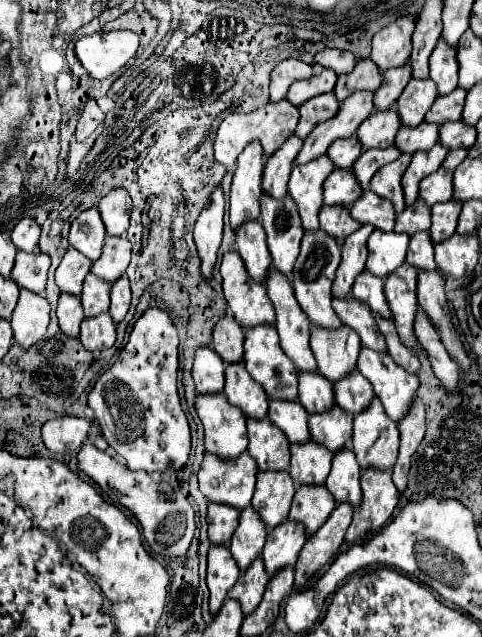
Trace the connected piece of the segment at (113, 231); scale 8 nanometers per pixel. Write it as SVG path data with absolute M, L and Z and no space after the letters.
M112 189L106 197L98 203L102 221L106 225L106 235L110 237L124 237L128 231L132 199L126 189Z

